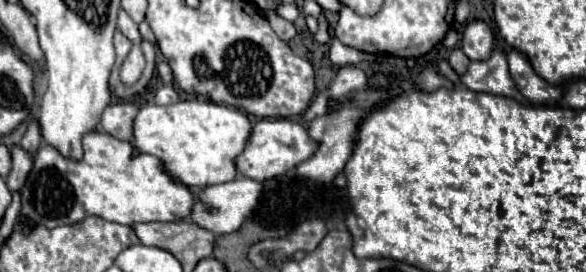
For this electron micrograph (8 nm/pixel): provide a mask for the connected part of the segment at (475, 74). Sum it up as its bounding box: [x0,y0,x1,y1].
[461,48,529,104]

